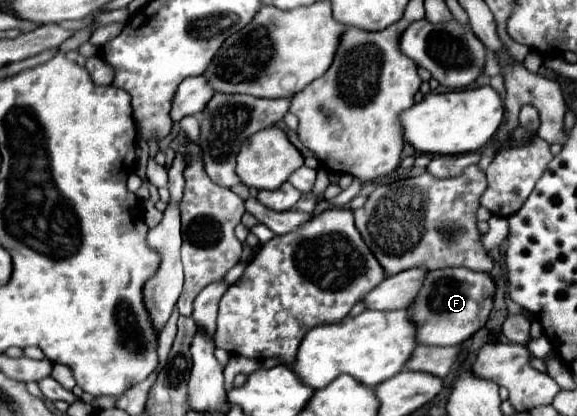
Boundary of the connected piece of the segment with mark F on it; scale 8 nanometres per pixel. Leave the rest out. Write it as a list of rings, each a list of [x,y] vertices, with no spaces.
[[[469,268],[431,270],[417,300],[409,308],[417,324],[417,342],[429,346],[457,346],[465,342],[489,320],[495,290],[497,284],[489,272],[475,272]]]

